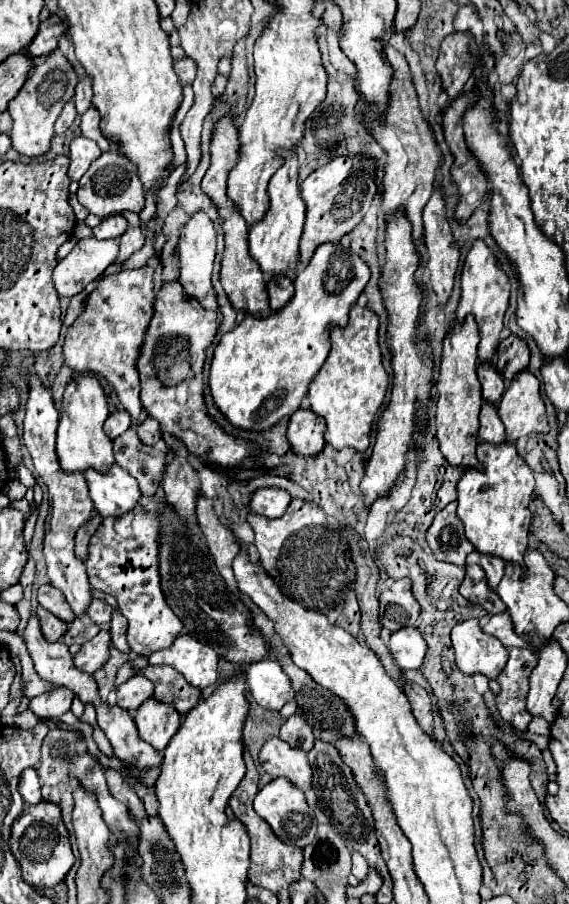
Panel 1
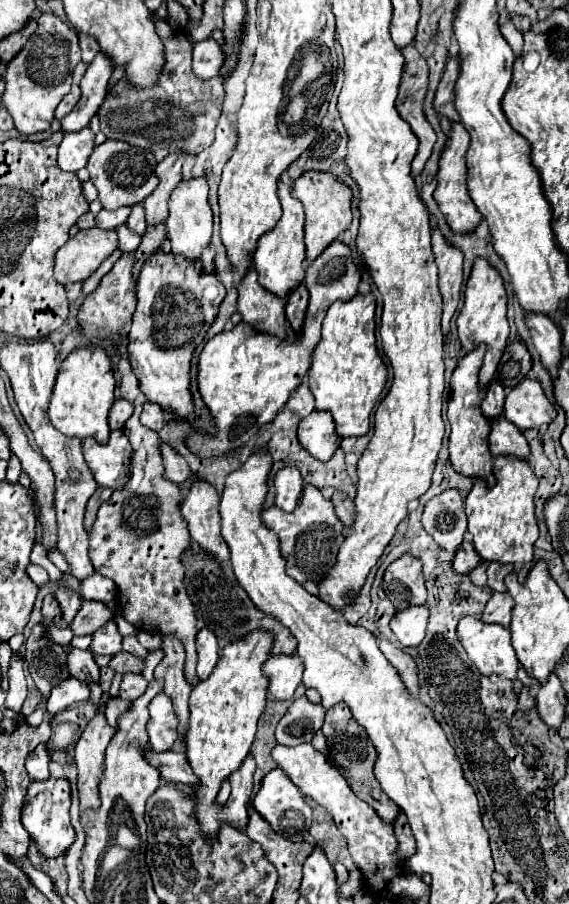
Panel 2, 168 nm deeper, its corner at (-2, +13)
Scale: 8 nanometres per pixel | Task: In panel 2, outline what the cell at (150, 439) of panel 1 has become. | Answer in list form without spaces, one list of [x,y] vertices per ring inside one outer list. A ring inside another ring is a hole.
[[[145,402],[143,412],[141,412],[141,422],[143,422],[143,426],[159,432],[163,428],[163,424],[165,424],[165,414],[157,404]]]

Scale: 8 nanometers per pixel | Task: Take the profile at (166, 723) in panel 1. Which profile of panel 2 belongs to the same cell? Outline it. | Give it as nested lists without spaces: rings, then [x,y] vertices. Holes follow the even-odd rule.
[[[157,694],[153,702],[149,704],[149,722],[147,722],[147,734],[151,748],[155,752],[169,750],[177,740],[177,724],[171,698],[165,694]]]

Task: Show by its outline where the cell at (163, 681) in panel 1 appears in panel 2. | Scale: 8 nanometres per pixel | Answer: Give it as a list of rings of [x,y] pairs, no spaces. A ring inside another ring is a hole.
[[[119,652],[113,656],[111,664],[109,664],[113,670],[125,674],[125,672],[133,672],[133,674],[139,674],[143,672],[143,666],[145,666],[145,660],[141,658],[135,658],[133,654],[127,654],[127,652]]]

